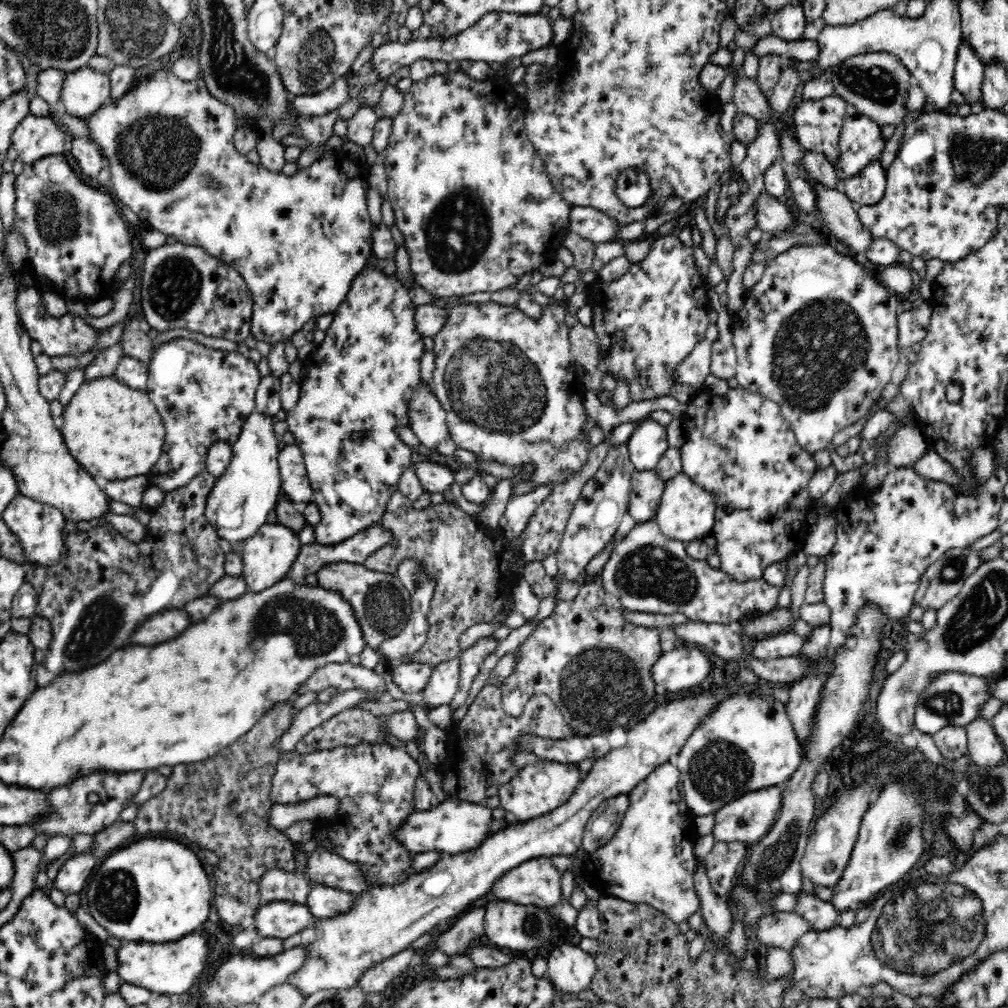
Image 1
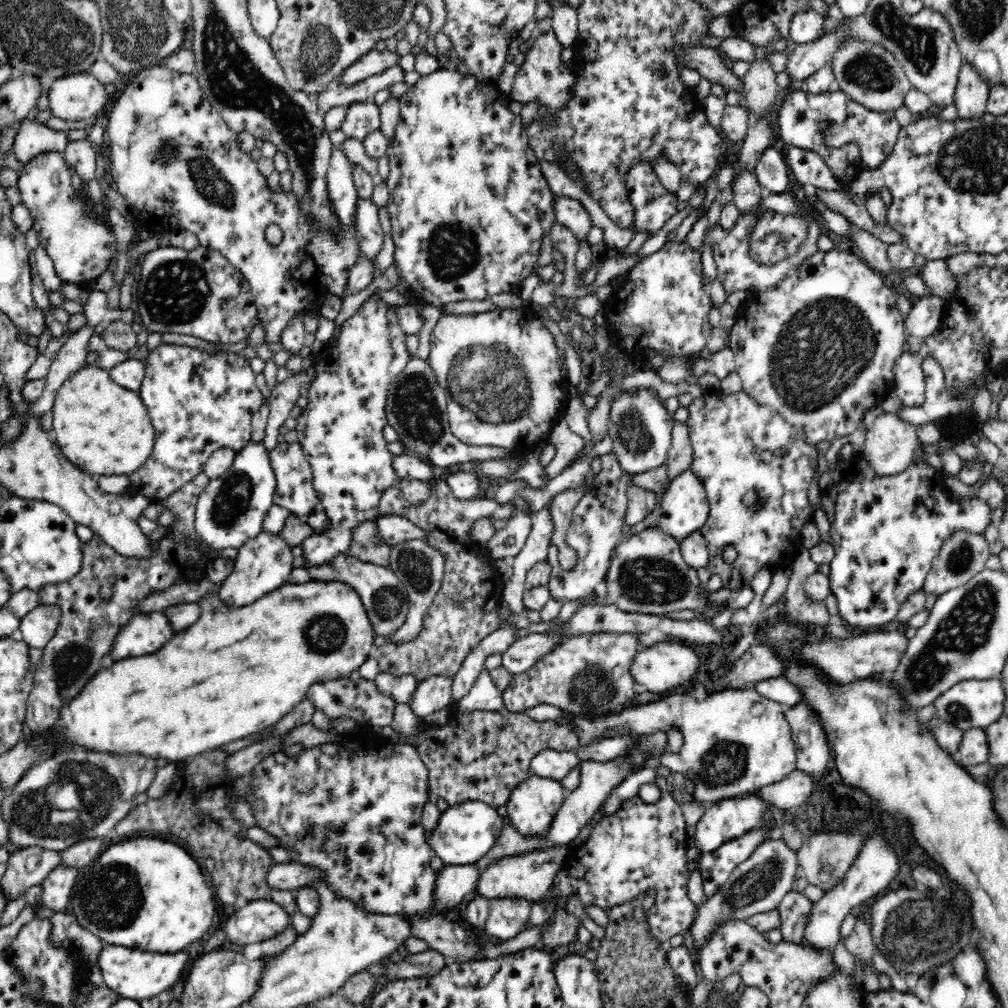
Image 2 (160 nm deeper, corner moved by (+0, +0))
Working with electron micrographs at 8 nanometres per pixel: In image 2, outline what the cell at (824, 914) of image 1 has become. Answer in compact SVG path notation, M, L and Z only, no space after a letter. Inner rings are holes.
M792 890L783 896L777 908L781 921L778 930L782 933L782 940L800 943L812 906L813 903L800 892Z

